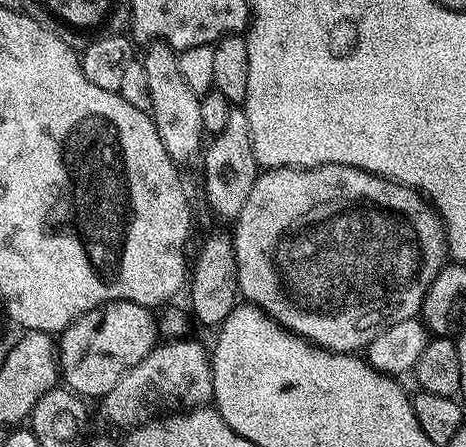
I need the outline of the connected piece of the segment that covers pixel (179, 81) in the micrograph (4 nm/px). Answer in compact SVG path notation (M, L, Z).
M154 41L145 48L146 55L141 56L144 73L148 73L148 90L152 96L149 116L154 120L160 133L160 141L164 141L164 149L174 158L175 163L185 165L197 151L204 138L202 122L200 121L199 92L190 88L182 67L178 64L179 52L161 41Z

